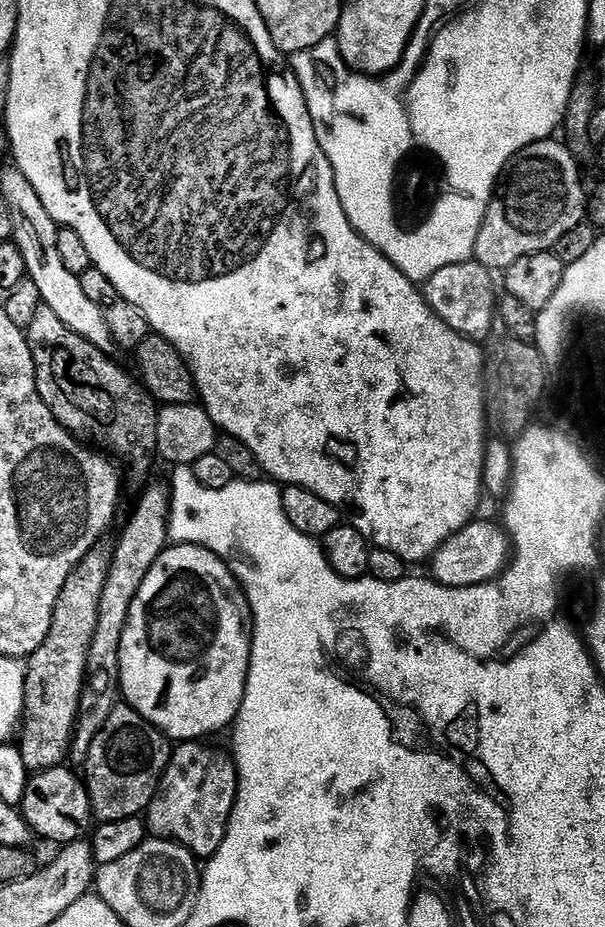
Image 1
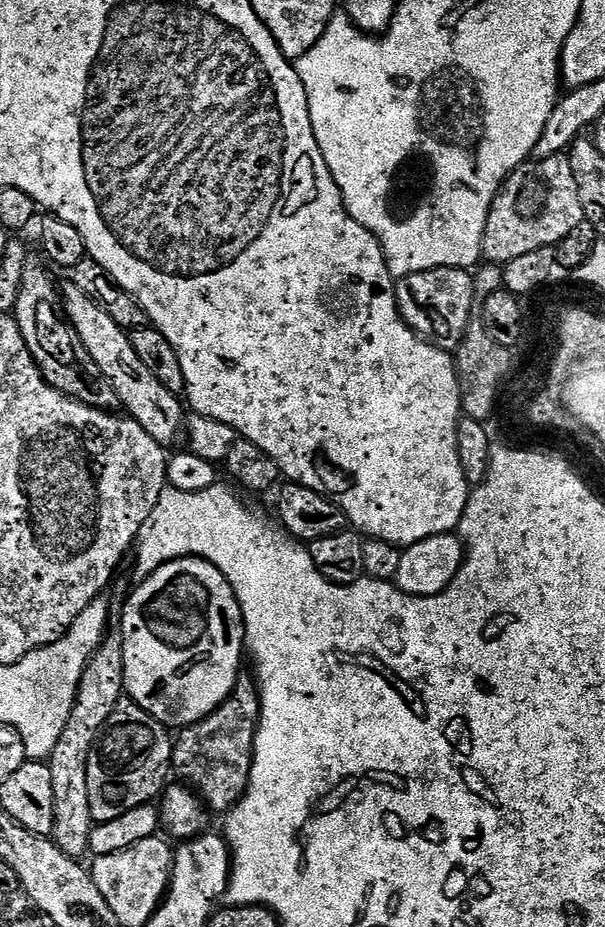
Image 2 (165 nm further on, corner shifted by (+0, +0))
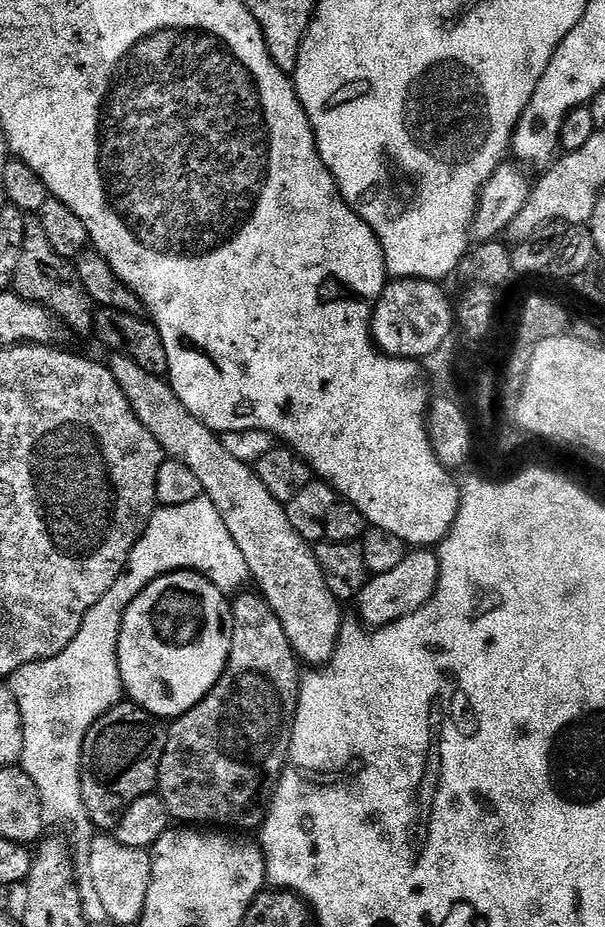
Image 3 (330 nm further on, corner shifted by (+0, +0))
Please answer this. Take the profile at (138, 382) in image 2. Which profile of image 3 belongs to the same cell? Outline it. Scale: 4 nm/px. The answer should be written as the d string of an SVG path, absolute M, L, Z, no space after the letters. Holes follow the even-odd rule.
M116 354L111 358L114 378L122 394L126 394L138 422L154 434L165 457L182 462L182 466L198 477L203 499L209 500L222 522L226 522L230 538L234 538L238 550L242 550L242 558L246 558L251 579L256 579L255 587L274 614L278 614L297 657L308 666L329 664L340 637L342 604L330 586L326 586L313 545L290 526L287 507L262 486L262 478L258 478L253 465L238 462L238 458L222 447L220 436L198 422L198 418L178 402L178 394L174 394L167 379L152 376L128 356Z

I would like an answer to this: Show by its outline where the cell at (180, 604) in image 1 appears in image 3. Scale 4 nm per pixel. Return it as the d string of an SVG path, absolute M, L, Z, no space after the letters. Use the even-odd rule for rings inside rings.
M182 571L170 572L167 576L159 576L154 583L148 584L134 602L124 612L124 621L120 624L120 641L118 642L118 658L120 659L120 680L124 684L124 692L131 703L137 704L140 708L145 708L150 715L157 718L175 718L186 714L195 704L202 702L206 694L216 685L226 662L230 658L232 649L232 605L229 597L218 586L214 586L205 576L198 572Z

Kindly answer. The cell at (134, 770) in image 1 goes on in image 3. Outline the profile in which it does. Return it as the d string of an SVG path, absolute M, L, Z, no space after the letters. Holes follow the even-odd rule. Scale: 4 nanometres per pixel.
M131 702L115 704L86 734L82 742L80 781L88 823L96 830L114 830L122 814L138 798L157 791L158 766L162 762L166 728L157 717Z

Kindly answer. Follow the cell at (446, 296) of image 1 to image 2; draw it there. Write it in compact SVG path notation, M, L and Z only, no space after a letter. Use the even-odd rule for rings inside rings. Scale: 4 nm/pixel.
M435 268L399 277L395 281L395 286L396 305L400 317L418 335L432 341L437 348L445 350L459 348L478 304L476 280L472 275L473 273L466 268Z

